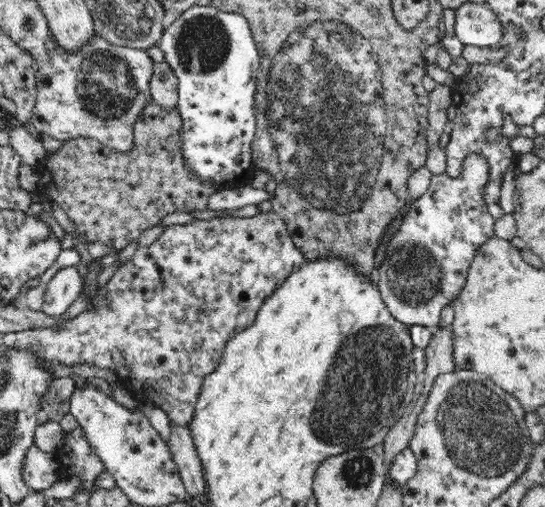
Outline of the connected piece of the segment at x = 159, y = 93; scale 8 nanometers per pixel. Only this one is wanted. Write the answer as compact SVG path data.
M154 63L153 74L149 81L152 99L165 109L177 110L178 82L171 67L163 63Z

